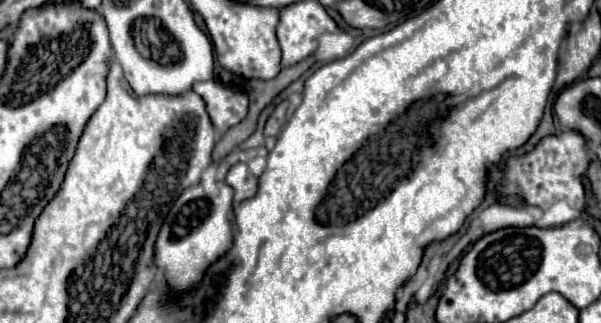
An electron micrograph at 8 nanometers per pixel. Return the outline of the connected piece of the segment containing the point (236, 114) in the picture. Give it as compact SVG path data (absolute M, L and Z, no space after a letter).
M216 80L196 82L192 90L200 94L202 100L206 102L208 116L220 134L240 124L240 120L244 120L244 116L248 114L248 96L232 88L228 90L228 86Z

